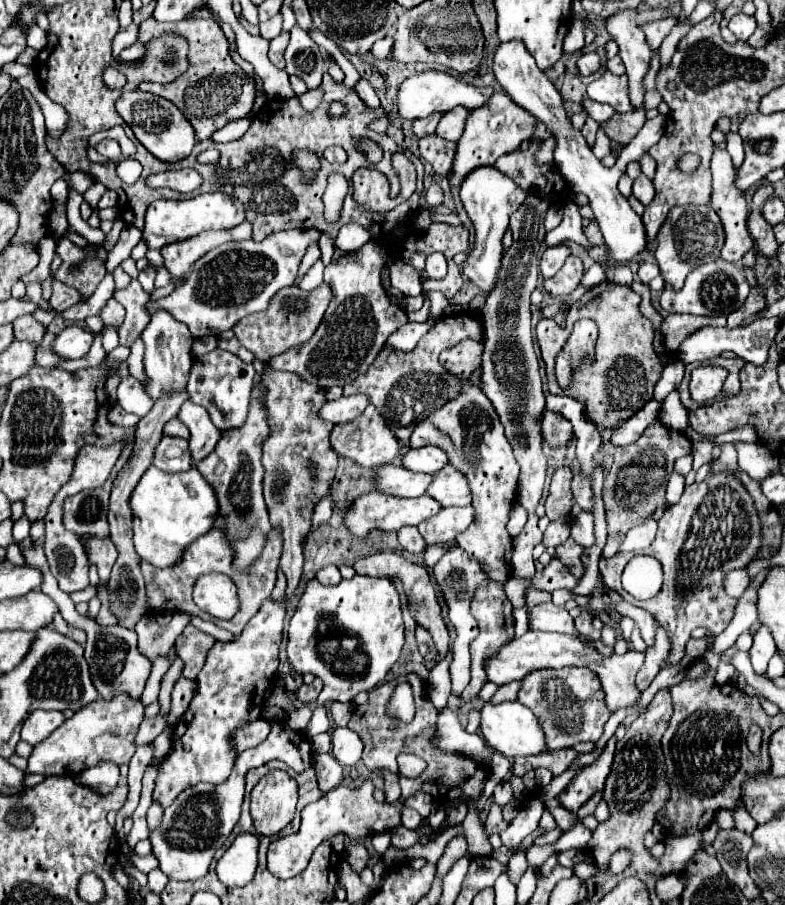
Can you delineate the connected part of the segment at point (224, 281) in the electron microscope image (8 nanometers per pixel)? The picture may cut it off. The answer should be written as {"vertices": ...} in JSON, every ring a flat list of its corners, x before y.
{"vertices":[[291,229,273,233,263,242,225,242,209,250,189,270,187,278,165,298,147,302,147,314,159,310,169,312,175,320,189,326,193,338,207,338,215,332,233,328,241,318,265,310,271,296,283,286,291,286,297,278,297,270,305,250,311,242,319,240,316,229]]}

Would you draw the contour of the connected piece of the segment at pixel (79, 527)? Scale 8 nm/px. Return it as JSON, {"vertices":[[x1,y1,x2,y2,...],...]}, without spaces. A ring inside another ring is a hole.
{"vertices":[[127,446,121,452,111,476,107,478,107,482,99,490,91,490,91,492,83,490,75,496,65,498,65,502,63,502,63,526,69,532,73,532,77,536,91,534,95,538,109,536,109,522,107,522,109,492,111,492,111,484,113,484,117,472,129,460,129,454,131,454,131,446]]}

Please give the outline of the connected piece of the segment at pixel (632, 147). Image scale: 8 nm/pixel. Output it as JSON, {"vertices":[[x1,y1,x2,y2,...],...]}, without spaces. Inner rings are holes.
{"vertices":[[505,42,505,44,501,44,501,46,497,48,495,60,493,60,493,72,495,72,495,78,497,78,497,82,501,84,501,88,511,96,511,100,513,100,517,106,521,106,523,110,527,110,533,118,537,118,539,122,543,122,543,124,547,126,547,130,549,130,551,136,555,138,555,152,553,152,553,156,555,156,555,166,557,166,559,174,563,176,563,180,567,182,567,186,569,186,573,192,581,192,581,194,585,194,585,196,589,198,589,206,591,206,591,210,593,210,593,214,595,214,595,218,597,218,597,222,599,222,599,226,601,226,605,244,609,246,609,260,607,260,607,264,593,264,593,266,583,274,583,278,581,278,581,286,583,286,585,290,591,290,591,288,595,288,597,284,601,284,606,280,606,273,603,266,609,266,609,264,625,264,625,262,629,262,633,256,637,256,639,252,643,252,643,250,647,248,641,216,637,216,637,214,631,210,629,202,621,196,621,192,617,190,617,182,619,182,619,176,625,174,625,166,627,166,631,160,637,160,643,152,647,152,653,144,659,142,659,138,665,134,665,120,667,120,667,118,659,114,659,116,647,120,645,126,639,130,639,134,625,146,625,150,621,152,621,158,617,160,617,164,615,164,613,168,605,168,605,166,595,158,595,154,591,152,591,146,585,142,581,130,573,128,573,124,571,124,571,120,569,120,569,116,567,116,567,112,565,112,565,108,563,108,563,98,561,98,561,94,555,90,553,82,535,66,535,60,531,58,531,54,527,54,527,48,525,48,521,42]]}

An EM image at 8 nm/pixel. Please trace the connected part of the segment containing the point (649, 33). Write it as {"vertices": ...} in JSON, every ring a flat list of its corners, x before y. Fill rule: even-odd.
{"vertices":[[667,16,667,18,659,20,659,22,645,24,645,26,643,26,643,32,645,32,645,36,647,36,647,42,649,42,651,46,659,48,661,42,665,40,665,36,667,36,667,34,671,32,671,28,675,26,675,22,677,22,675,16]]}

